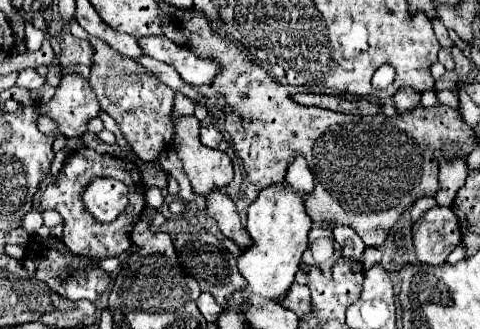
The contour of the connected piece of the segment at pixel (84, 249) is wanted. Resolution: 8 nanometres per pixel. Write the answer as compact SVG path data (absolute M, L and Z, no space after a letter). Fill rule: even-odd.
M85 149L83 159L79 157L67 157L61 175L49 183L41 195L41 207L43 211L47 209L55 209L63 215L65 223L63 223L63 243L77 255L89 257L89 259L105 259L105 257L113 257L113 255L121 255L131 247L131 239L129 233L133 229L133 225L139 221L141 211L145 207L145 193L147 187L141 181L139 175L139 167L131 161L113 157L113 155L99 155L93 149ZM93 177L113 177L123 181L131 191L129 191L129 205L125 207L125 211L111 223L97 223L93 221L93 217L89 217L89 211L85 209L83 201L81 201L81 193L85 191L85 185L89 185L89 181Z

